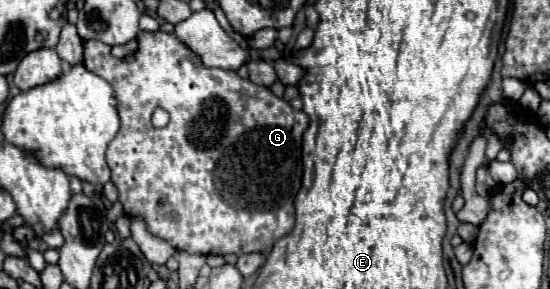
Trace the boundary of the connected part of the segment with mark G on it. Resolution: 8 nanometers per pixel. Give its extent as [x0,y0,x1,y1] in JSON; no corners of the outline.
[85,31,309,255]

